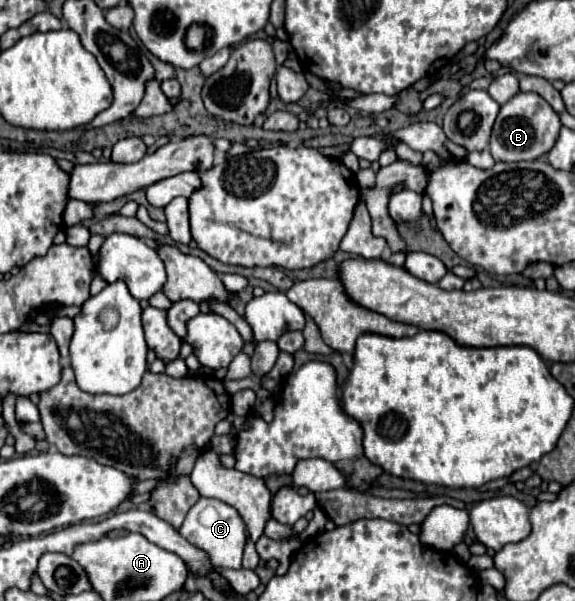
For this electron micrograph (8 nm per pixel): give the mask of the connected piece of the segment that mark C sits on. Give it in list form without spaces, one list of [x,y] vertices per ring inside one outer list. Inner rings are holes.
[[[200,497],[200,501],[188,511],[188,515],[180,527],[180,535],[186,541],[190,541],[192,545],[196,545],[198,549],[204,549],[204,553],[208,553],[212,565],[224,567],[224,569],[242,569],[242,555],[244,555],[244,547],[246,547],[246,527],[238,515],[238,511],[232,509],[230,505],[226,505],[218,499]]]

